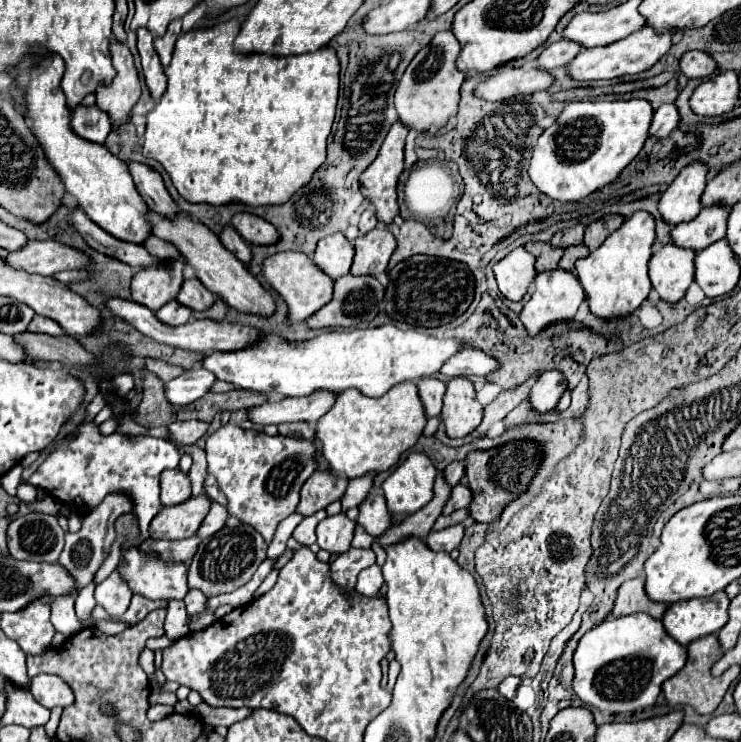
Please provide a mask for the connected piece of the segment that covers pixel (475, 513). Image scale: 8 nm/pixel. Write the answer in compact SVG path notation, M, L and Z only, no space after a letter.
M515 441L515 443L505 443L497 449L469 453L465 459L465 477L473 493L469 515L479 523L493 523L501 515L503 507L527 489L531 477L537 471L539 461L541 455L535 443L531 441Z

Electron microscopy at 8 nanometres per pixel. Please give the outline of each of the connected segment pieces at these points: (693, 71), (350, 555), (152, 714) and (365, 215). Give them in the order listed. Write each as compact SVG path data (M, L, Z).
M687 51L681 57L679 65L681 65L681 73L687 79L707 79L717 69L713 57L707 55L707 53L703 53L703 51Z
M349 549L347 553L339 555L331 565L331 579L345 595L355 593L355 583L353 577L357 577L365 567L375 563L375 553L371 549Z
M156 704L149 708L147 717L150 721L162 720L174 713L174 707L169 705Z
M367 209L361 213L361 221L359 221L359 233L369 233L371 229L375 229L379 225L377 217L375 217L375 211L373 209Z

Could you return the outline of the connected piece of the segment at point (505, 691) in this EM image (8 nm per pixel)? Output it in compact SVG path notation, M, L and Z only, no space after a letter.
M507 677L507 679L499 685L499 693L501 693L503 697L507 697L507 699L513 699L519 683L521 683L519 677Z

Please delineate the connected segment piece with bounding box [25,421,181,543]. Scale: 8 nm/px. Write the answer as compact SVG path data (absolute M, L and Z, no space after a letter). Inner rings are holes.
M89 421L75 429L75 437L69 443L59 445L39 465L39 469L25 481L37 489L43 489L61 503L73 507L79 515L91 513L109 493L123 493L131 499L131 513L139 525L139 543L149 539L149 523L161 509L159 501L159 475L165 469L179 465L179 451L173 443L149 435L125 435L115 431L113 435L101 435L99 425Z

